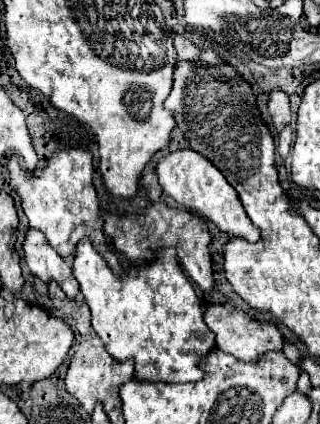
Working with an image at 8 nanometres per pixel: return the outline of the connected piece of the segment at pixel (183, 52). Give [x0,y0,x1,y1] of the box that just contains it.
[175,35,201,63]

